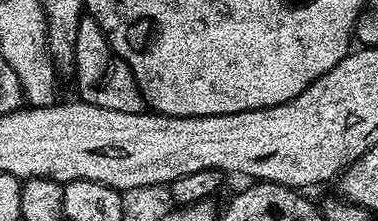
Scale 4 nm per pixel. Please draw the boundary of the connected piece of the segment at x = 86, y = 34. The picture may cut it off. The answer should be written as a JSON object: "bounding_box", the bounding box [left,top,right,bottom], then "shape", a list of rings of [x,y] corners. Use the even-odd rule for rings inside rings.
{"bounding_box":[72,16,146,114],"shape":[[[82,16],[79,20],[79,32],[75,32],[72,77],[77,78],[77,90],[81,93],[78,95],[82,102],[90,102],[99,108],[111,108],[111,112],[128,114],[140,114],[146,109],[145,97],[137,86],[131,68],[111,48],[99,24],[88,16]]]}

